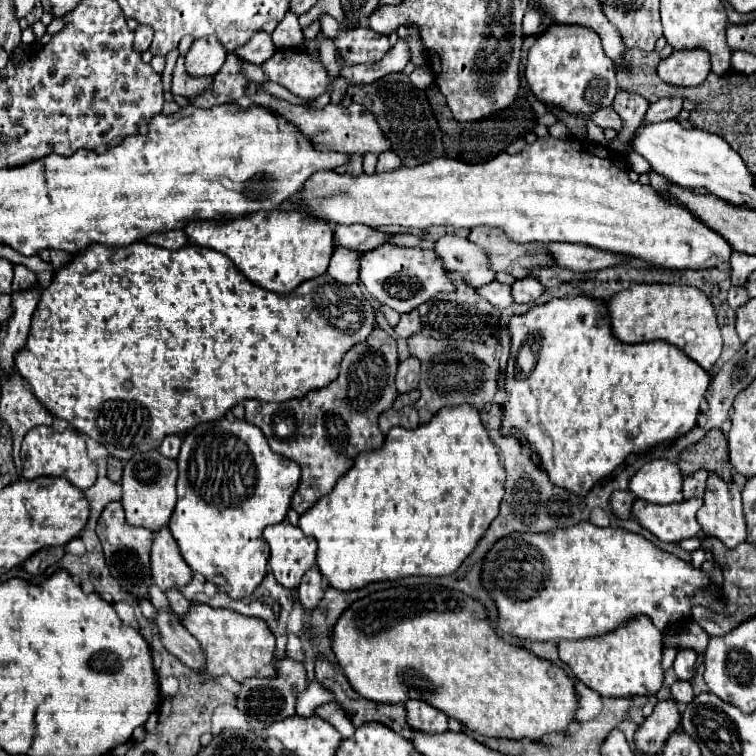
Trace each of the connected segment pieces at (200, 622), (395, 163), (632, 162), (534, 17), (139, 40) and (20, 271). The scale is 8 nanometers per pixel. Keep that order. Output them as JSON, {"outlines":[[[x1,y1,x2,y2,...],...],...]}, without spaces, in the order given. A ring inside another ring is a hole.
{"outlines":[[[192,603,188,613,182,615,182,623,198,639,206,657,204,673,212,679,230,675,234,681,242,683,248,677,274,675,274,635,262,619,246,617,230,609,214,609,206,603]],[[386,153,386,155,380,155,380,157,378,157,378,165,376,165,376,171,378,171,378,173,396,171,398,167,402,167,402,161,398,159,396,153]],[[632,150,628,156,628,162,630,169,635,171,637,174,646,174,652,170,652,167,641,155]],[[526,11,526,15,524,15,524,21,522,21,522,31,524,31,524,37,532,37,532,35,536,35,538,33,538,29,540,29,540,25,542,25,542,17,536,13,536,11]],[[138,25,138,29,134,31,136,33,136,39,134,39,134,49,136,51,146,51,148,47,150,47,150,41,152,41,152,31,150,31,150,27,146,27,146,25]],[[14,265,14,279,12,279,12,291,18,291,18,289,26,289,30,285,36,283,36,273,30,271,28,267,24,265]]]}

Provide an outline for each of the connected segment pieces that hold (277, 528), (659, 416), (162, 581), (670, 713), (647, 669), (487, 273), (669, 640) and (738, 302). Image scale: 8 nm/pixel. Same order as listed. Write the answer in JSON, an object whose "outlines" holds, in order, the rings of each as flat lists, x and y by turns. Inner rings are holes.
{"outlines":[[[288,521,266,527,264,539,270,545,270,571,278,583,288,589,298,587,302,575,316,563,314,539]],[[576,295,570,299,550,299,546,303,534,305,524,315,510,317,510,321,504,329,510,331,512,347,510,347,508,373,506,373,506,391,508,391,510,399,508,399,508,405,504,407,502,425,504,425,504,431,508,431,508,429,522,431,522,435,528,439,528,443,538,451,542,467,546,469,546,473,554,485,564,487,576,495,586,495,586,491,590,491,602,477,610,475,630,453,644,451,648,445,658,445,662,441,678,439,680,435,688,433,696,425,700,401,704,399,704,393,710,387,710,375,702,367,698,367,698,363,694,363,690,357,686,357,678,347,674,347,666,341,650,341,650,343,638,343,638,345,628,345,628,343,618,341,612,333,608,307,602,299,594,299,588,295],[526,355,530,355,528,357,528,369,522,367,522,363,520,363,520,357,526,357]],[[164,525,154,533,152,539,152,555,150,555,150,573,152,581,162,589,184,587,192,579,192,569,182,559,170,529]],[[660,701,654,707,654,713,638,725,634,733,634,745,638,751,654,755,660,751,664,741,674,733,680,725,680,713,676,701]],[[636,615,618,629,594,639,562,639,558,641,558,655,578,681,602,697,650,695,662,685,662,633,646,615]],[[444,235,434,243,434,253,446,271,458,273,462,281,472,287,494,281,494,271,488,267,486,253,468,239]],[[690,621,690,623,686,623,686,625,680,627,680,629,666,631,663,636,663,646,665,648,690,647,690,649,702,653,702,651,706,649,708,639,710,639,710,635,708,635,702,627,698,627,698,623]],[[740,285,740,287,730,287,730,291,728,291,728,305,730,305,732,309,742,307,746,301,750,301,750,295,748,295,748,291,746,291,744,285]]]}

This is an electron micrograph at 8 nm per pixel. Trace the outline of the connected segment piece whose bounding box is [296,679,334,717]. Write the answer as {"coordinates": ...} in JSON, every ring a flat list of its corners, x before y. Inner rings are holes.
{"coordinates":[[312,679,312,681,308,681,306,689,302,693,298,693,296,713,302,717,310,717,310,715,314,715,316,707,320,707,322,703,328,703,332,699,334,699,334,693,326,687,322,687,316,679]]}

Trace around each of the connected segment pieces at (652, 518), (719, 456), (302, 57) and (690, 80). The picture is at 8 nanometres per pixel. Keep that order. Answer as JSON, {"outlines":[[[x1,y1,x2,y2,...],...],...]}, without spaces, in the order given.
{"outlines":[[[636,499,632,505,632,515,660,541,678,543,700,533,700,525,696,521,696,511,700,507,702,499,688,499,670,505,656,505]],[[710,429,700,441,680,453,678,467,684,475,690,475,698,469,706,469,730,481,732,467,728,461,728,441,724,433,720,429]],[[280,49,280,51,276,51,268,61,262,63,262,71,266,73,268,81,280,83,282,87,286,87,290,93,298,95,300,99,314,99,322,93,328,93,330,103,340,103,344,93,346,93,346,87,348,87,348,81,344,77,338,75,338,77,330,79,322,61,312,59,308,53,298,51,298,49]],[[702,49,672,51,670,57,658,65,658,77,668,85,694,87,704,83,710,73,710,55]]]}

